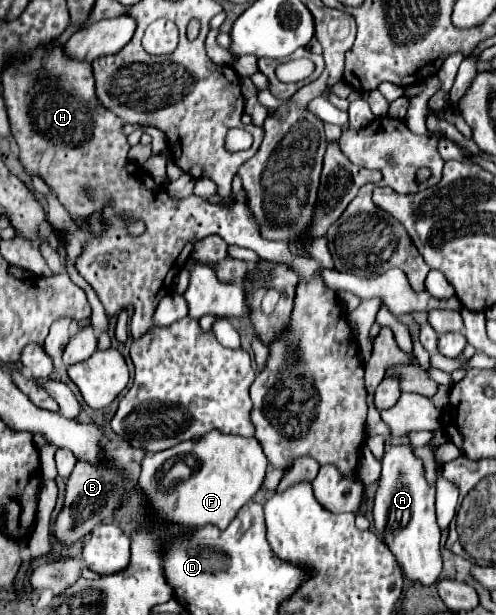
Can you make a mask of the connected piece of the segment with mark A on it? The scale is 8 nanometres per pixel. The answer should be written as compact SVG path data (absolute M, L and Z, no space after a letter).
M394 445L382 459L382 475L374 495L374 527L384 533L384 543L394 553L402 573L422 585L436 583L442 571L440 527L434 509L436 489L424 477L424 463L408 445Z

